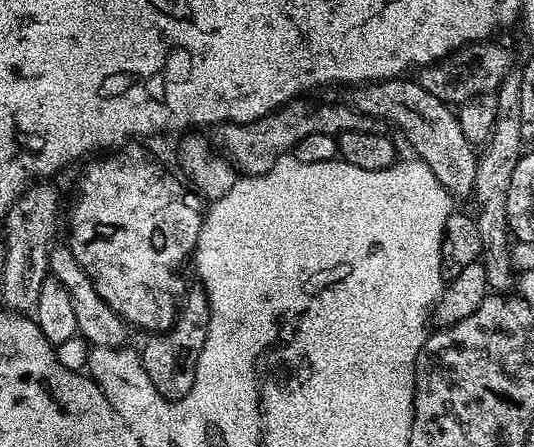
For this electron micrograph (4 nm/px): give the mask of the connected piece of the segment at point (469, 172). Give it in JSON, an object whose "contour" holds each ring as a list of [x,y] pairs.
{"contour":[[[399,77],[383,79],[381,83],[363,83],[355,86],[349,102],[361,115],[369,115],[375,121],[383,119],[386,123],[395,123],[402,130],[404,138],[410,142],[415,156],[429,165],[432,173],[441,183],[446,184],[451,196],[469,196],[474,190],[478,157],[475,148],[464,135],[460,127],[455,108],[440,97],[432,97],[413,78]]]}

